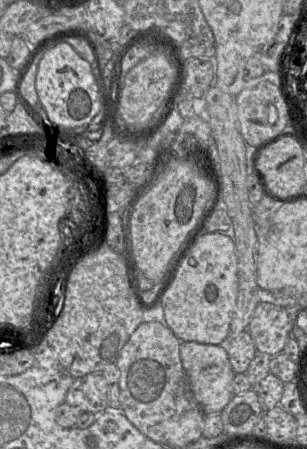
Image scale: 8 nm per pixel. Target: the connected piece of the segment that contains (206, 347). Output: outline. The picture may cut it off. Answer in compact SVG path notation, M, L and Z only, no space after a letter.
M181 342L180 357L194 399L205 414L221 414L234 396L232 382L235 372L222 345Z

